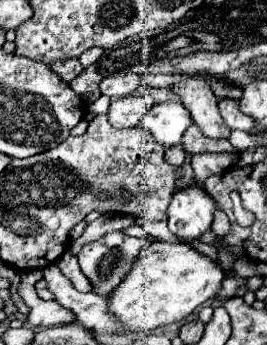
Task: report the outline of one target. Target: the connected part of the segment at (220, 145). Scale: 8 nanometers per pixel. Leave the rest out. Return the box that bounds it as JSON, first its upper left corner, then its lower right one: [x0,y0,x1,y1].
[182,125,238,153]

